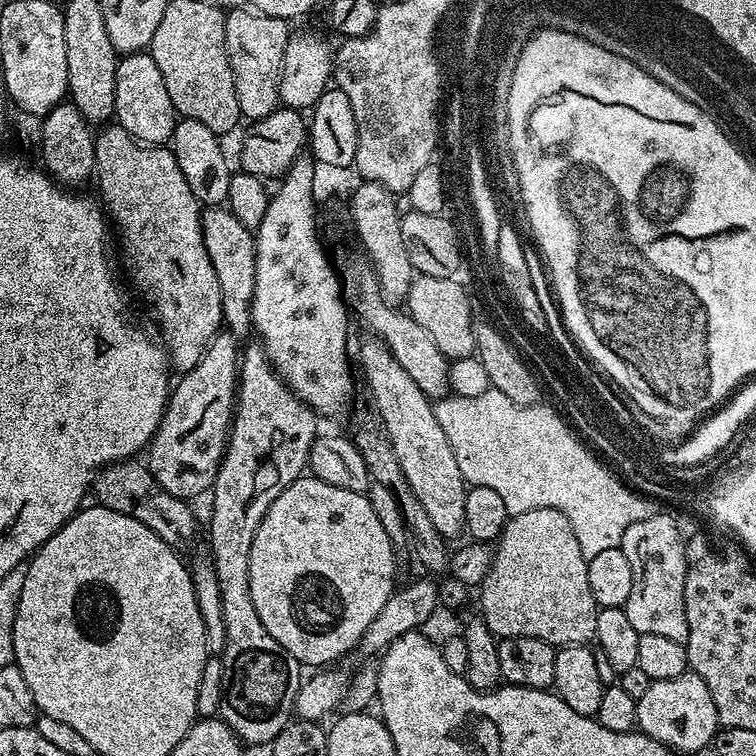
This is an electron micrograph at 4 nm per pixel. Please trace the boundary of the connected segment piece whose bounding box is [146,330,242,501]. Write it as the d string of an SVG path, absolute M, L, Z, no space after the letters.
M221 330L197 364L171 389L162 422L146 449L146 463L156 481L174 498L191 501L192 496L205 495L216 481L236 407L241 355L241 345L231 332Z

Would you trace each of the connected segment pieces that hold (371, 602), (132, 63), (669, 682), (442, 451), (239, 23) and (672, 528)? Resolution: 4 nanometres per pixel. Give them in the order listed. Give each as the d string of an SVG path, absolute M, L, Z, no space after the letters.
M305 474L274 498L254 534L254 546L250 546L250 598L254 598L254 610L258 610L262 626L270 630L270 638L301 665L332 666L339 656L351 648L353 651L397 587L392 536L368 498L365 493L342 490L342 486L330 486L330 482Z
M130 52L119 57L116 66L116 85L114 86L114 106L116 107L114 113L115 123L121 124L123 128L133 136L134 139L139 140L142 144L159 144L161 146L167 145L172 139L172 131L176 129L176 121L178 113L176 108L170 102L170 94L166 90L166 82L162 82L162 70L158 70L158 65L154 63L154 58L147 52Z
M691 670L678 674L678 678L653 680L650 690L636 701L636 728L668 745L673 753L702 751L715 741L720 728L710 686L706 686L706 682Z
M371 334L365 336L360 344L360 366L376 402L378 419L393 444L395 457L414 497L422 502L423 509L434 522L434 529L441 538L453 542L466 532L466 494L469 485L462 478L462 470L458 470L458 458L454 458L450 438L446 438L446 430L438 426L433 401L422 394L414 378L402 370L394 354L390 354L388 347L378 337Z
M234 8L225 15L226 54L234 74L241 117L251 122L270 115L280 104L280 71L290 31L287 20L248 8Z
M657 514L634 522L622 534L619 548L630 561L634 574L634 586L630 586L630 598L624 603L626 618L640 634L659 634L673 642L687 645L686 626L686 536L680 533L672 516Z

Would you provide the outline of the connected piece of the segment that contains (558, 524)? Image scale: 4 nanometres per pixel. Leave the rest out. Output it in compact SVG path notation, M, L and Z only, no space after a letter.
M553 508L526 510L526 514L509 519L499 540L495 541L492 564L479 584L478 593L479 615L484 617L486 626L490 626L498 638L521 636L538 638L553 646L567 646L587 645L596 635L598 606L594 602L594 594L590 594L588 557L582 554L582 546L578 546L578 537L574 534L574 526L570 526L570 518Z

